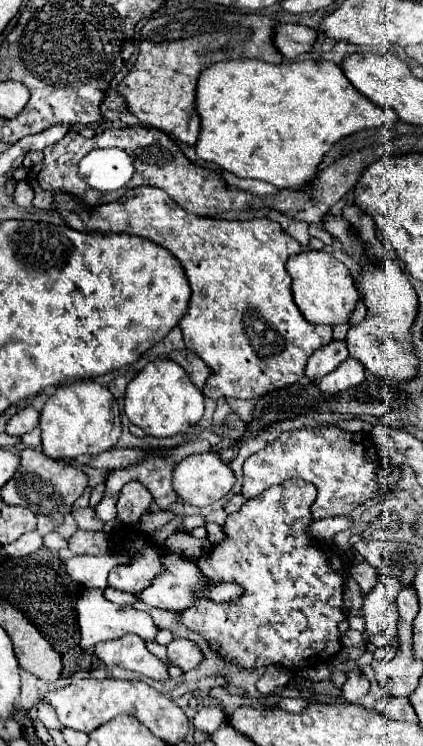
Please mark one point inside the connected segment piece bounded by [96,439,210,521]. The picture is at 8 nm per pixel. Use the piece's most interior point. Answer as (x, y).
(154, 471)

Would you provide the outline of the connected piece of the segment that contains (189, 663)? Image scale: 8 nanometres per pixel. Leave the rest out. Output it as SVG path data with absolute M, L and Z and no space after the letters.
M174 637L168 643L168 661L178 665L184 671L190 671L190 669L198 667L204 661L204 655L202 655L200 647L194 641L182 639L182 637Z

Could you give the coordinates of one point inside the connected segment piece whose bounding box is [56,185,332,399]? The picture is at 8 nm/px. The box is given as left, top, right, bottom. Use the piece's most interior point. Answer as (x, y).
(242, 321)

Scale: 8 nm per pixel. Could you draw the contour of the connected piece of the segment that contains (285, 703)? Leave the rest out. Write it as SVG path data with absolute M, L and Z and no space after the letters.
M302 697L282 699L282 701L278 703L278 707L280 707L280 709L284 709L284 711L288 711L288 713L300 713L306 705L308 705L308 701L306 701L306 699L302 699Z

